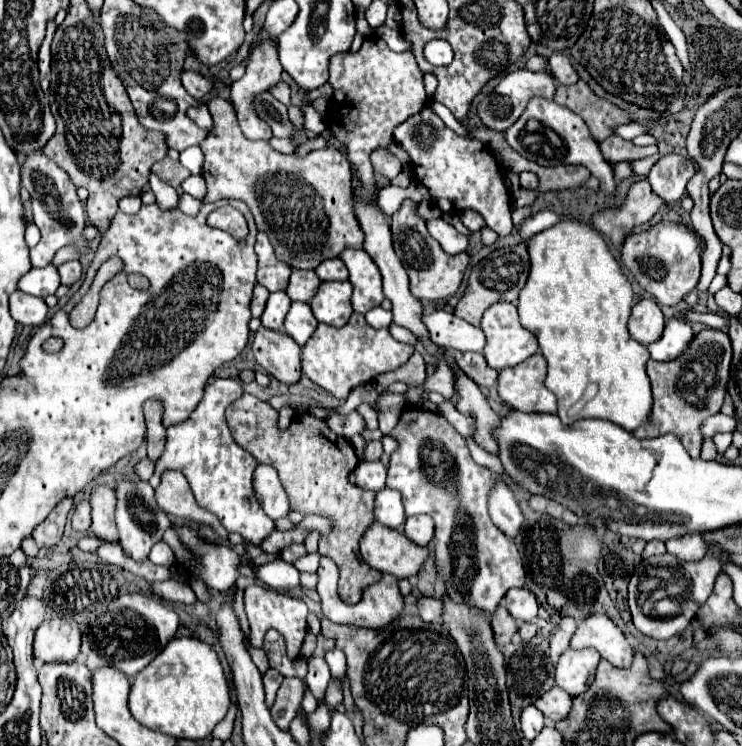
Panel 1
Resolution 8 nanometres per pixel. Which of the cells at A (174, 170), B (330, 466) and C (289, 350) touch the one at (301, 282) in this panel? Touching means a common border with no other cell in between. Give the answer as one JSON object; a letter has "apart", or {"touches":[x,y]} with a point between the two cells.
{"A":"apart","B":"apart","C":"apart"}

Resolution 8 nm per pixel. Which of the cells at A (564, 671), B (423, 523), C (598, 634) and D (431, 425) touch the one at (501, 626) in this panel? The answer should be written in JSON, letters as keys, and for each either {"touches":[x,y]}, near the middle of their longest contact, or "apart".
{"A":"apart","B":"apart","C":"apart","D":{"touches":[496,609]}}

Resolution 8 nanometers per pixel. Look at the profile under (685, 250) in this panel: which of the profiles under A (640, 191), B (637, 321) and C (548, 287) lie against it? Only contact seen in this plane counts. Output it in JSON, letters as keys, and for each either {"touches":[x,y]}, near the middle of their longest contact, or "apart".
{"A":{"touches":[634,232]},"B":{"touches":[655,300]},"C":{"touches":[623,267]}}

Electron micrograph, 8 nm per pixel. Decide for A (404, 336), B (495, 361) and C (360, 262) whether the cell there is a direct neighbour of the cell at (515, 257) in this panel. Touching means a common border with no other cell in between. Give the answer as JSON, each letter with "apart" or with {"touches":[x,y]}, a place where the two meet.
{"A":"apart","B":{"touches":[491,305]},"C":"apart"}

